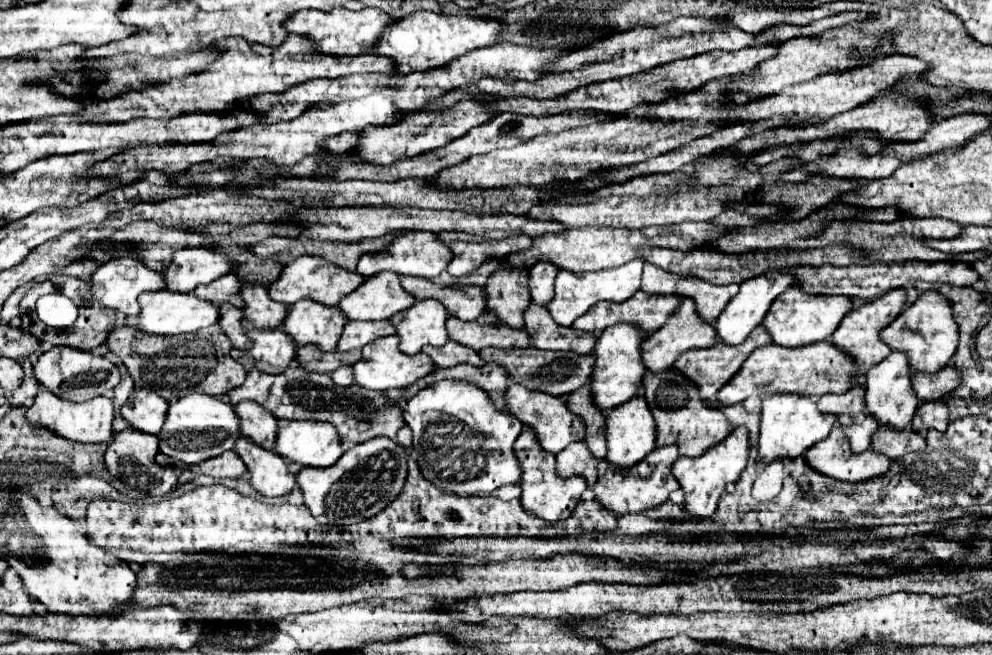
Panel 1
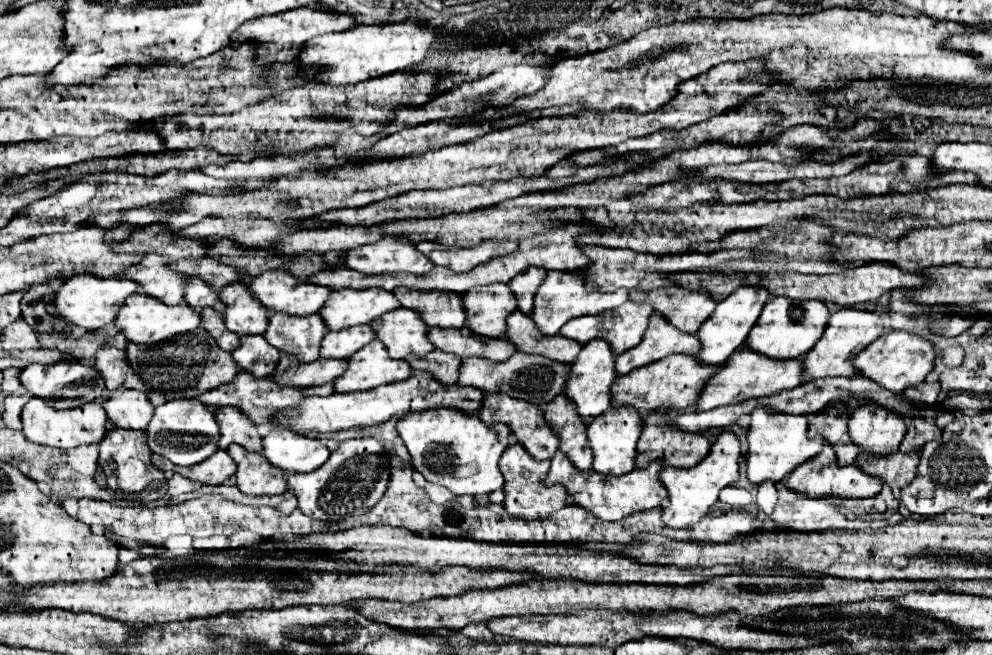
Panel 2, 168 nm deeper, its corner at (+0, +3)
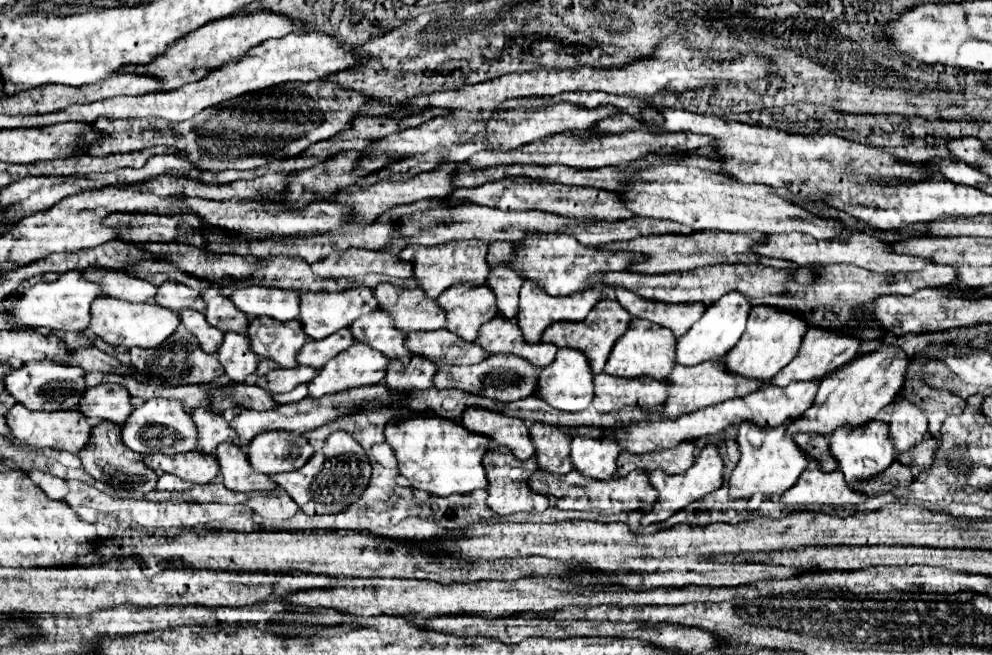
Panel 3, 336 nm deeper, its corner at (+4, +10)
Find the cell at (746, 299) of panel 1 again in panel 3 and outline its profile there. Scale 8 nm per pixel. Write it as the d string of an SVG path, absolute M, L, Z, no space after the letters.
M734 291L726 293L724 297L720 297L712 305L708 305L704 315L700 317L700 321L696 321L696 325L692 325L690 331L676 341L676 363L698 365L702 361L722 359L736 345L740 335L744 333L748 313L750 313L750 305L748 305L746 295L734 293Z

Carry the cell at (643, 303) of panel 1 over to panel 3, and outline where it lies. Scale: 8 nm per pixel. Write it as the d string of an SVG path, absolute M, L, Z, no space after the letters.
M600 301L592 313L586 317L586 321L580 321L580 323L554 323L550 325L542 337L540 337L540 343L554 343L556 347L570 347L570 349L578 349L582 351L586 357L588 357L588 363L592 365L592 375L598 375L602 371L602 367L606 365L608 361L608 355L616 343L616 339L620 335L624 335L624 331L628 329L628 321L630 321L630 315L628 311L624 311L620 307L618 301Z

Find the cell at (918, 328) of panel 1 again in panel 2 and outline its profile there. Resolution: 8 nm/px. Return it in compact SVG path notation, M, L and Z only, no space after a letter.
M894 330L880 338L876 338L864 352L860 352L854 360L854 366L862 372L862 376L874 380L882 388L892 390L894 394L900 394L908 386L918 386L924 382L928 372L934 370L936 360L936 348L932 340L926 340L918 334L906 332L906 330Z

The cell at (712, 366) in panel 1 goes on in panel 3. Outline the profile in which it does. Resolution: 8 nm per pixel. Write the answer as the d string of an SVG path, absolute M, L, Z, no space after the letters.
M606 373L596 375L596 397L592 405L598 413L612 413L618 407L644 407L660 411L668 385L654 379L620 379Z

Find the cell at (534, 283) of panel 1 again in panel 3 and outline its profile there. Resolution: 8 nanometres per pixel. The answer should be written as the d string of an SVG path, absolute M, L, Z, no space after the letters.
M496 265L492 267L486 285L492 289L492 293L496 293L496 307L498 307L498 315L504 319L514 319L516 317L516 309L518 309L518 291L522 285L522 277L518 277L516 273L508 273L504 265Z

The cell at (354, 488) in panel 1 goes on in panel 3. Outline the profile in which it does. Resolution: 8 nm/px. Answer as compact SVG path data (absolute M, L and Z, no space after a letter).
M334 431L326 439L324 447L316 451L302 469L270 477L298 503L298 507L306 515L320 515L320 513L344 511L348 505L360 499L370 481L370 473L372 467L368 463L366 451L346 431Z

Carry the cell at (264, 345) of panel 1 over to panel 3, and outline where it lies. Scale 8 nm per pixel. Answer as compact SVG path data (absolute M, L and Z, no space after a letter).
M224 333L224 341L218 349L218 361L232 383L246 383L248 377L254 375L260 357L252 353L246 335Z

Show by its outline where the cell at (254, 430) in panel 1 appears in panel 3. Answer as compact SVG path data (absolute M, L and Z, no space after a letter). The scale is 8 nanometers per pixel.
M192 409L192 421L196 425L196 431L200 433L196 451L214 455L216 447L220 443L234 443L236 431L222 419L222 415L210 411L210 409Z

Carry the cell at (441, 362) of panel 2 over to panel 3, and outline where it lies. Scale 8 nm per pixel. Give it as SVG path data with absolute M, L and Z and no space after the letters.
M412 357L408 365L402 365L400 361L390 361L388 373L384 377L384 385L390 389L400 391L412 391L412 389L428 389L432 387L432 377L436 373L436 365L424 357Z

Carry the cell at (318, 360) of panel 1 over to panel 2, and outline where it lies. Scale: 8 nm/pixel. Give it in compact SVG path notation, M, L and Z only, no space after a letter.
M284 356L278 362L274 378L278 384L284 386L314 386L334 382L338 376L344 374L348 360L316 360L312 364L300 364L296 356Z

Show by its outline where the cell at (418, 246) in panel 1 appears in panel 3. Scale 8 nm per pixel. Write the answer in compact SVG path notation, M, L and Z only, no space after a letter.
M346 249L336 251L330 257L312 265L312 271L320 279L352 279L368 273L380 273L388 277L408 279L414 275L412 263L400 261L398 257L386 251L370 251L370 249Z

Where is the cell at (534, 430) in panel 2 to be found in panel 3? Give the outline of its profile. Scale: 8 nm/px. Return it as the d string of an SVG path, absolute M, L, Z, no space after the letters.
M472 407L464 411L460 423L470 433L486 435L500 447L508 447L520 461L526 461L534 455L534 447L528 437L528 425L522 419L512 419L500 413Z

